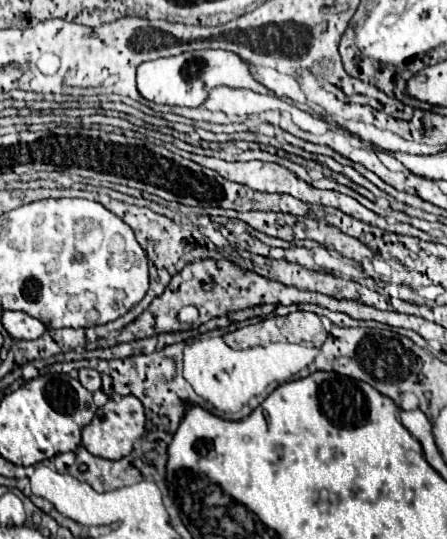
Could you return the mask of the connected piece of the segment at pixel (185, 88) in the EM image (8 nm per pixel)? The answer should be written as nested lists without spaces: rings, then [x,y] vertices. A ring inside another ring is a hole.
[[[203,50],[203,52],[185,52],[179,56],[169,56],[169,58],[159,58],[155,62],[143,62],[139,66],[139,92],[143,98],[155,102],[155,104],[171,104],[171,106],[199,106],[203,102],[203,96],[215,86],[229,86],[229,88],[247,88],[259,94],[271,94],[265,86],[261,86],[251,74],[249,74],[249,64],[243,62],[239,56],[233,52],[225,50]]]

